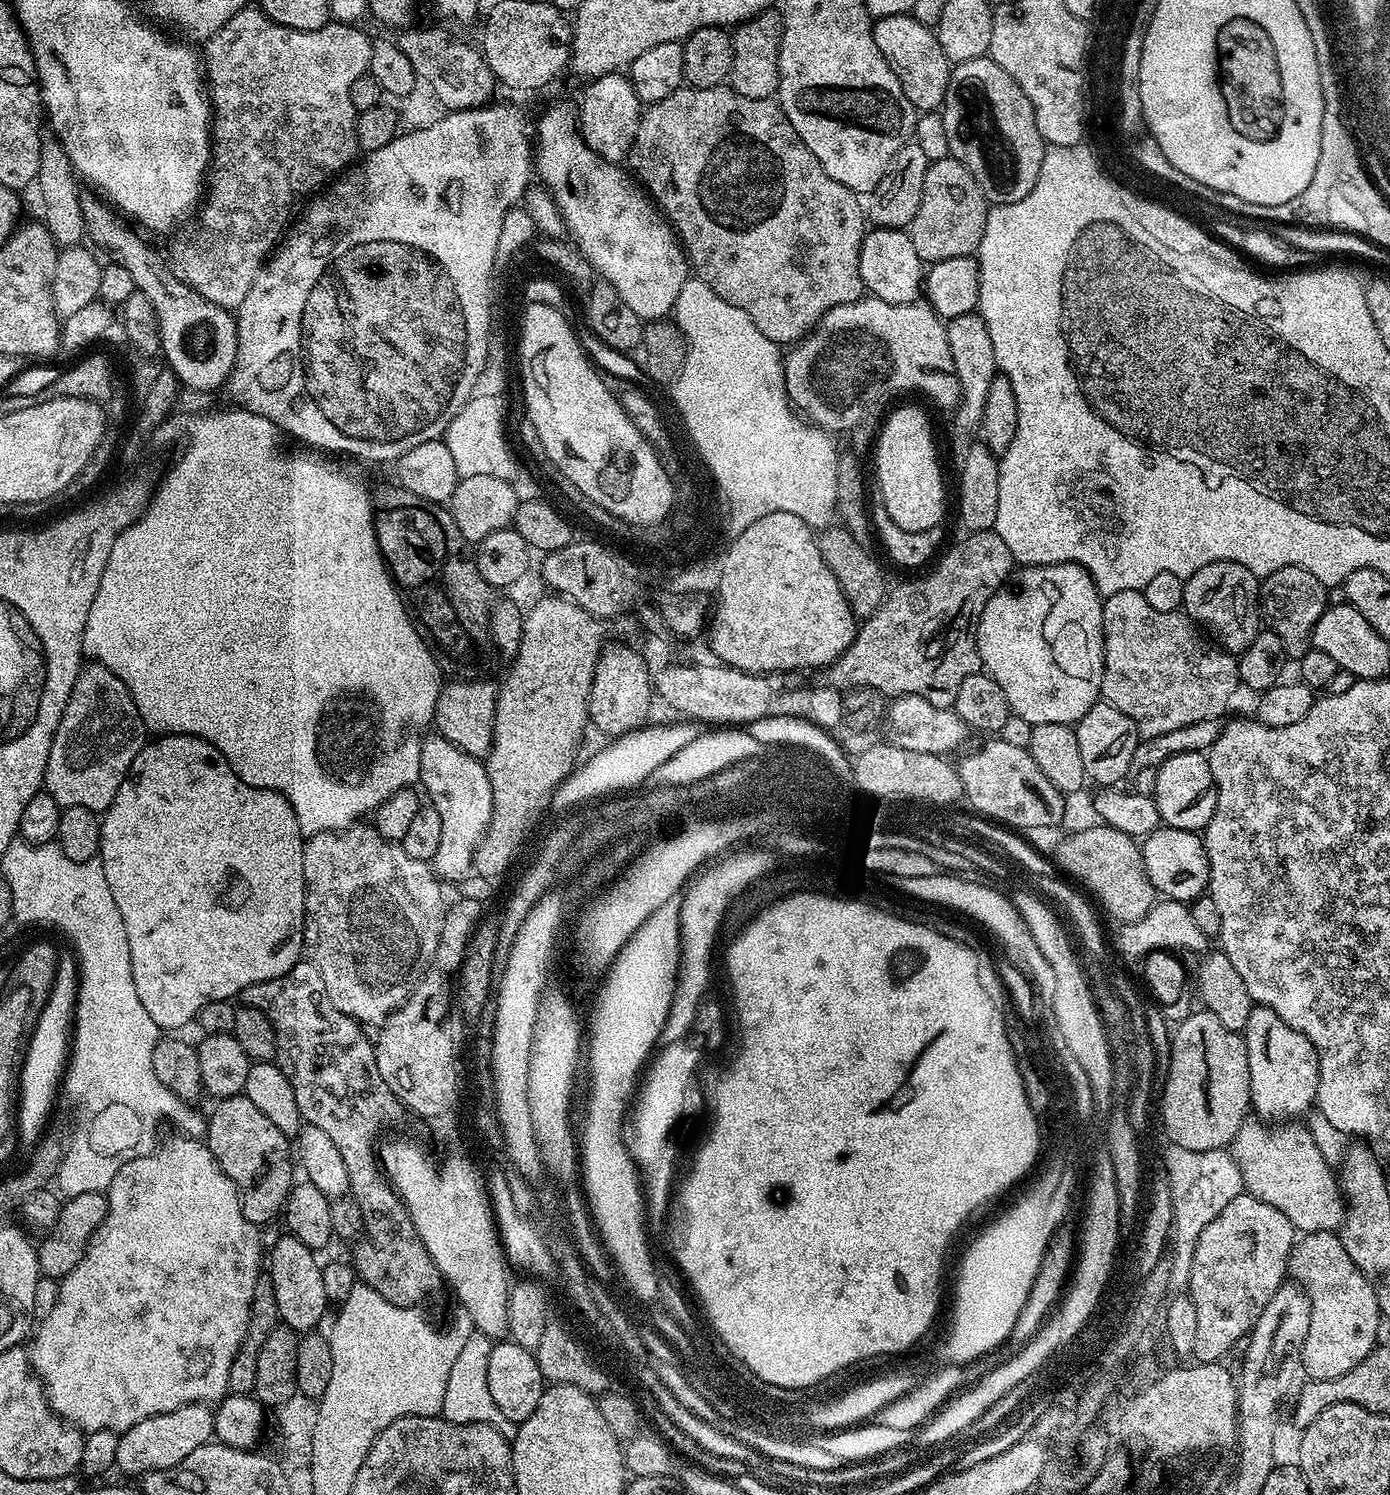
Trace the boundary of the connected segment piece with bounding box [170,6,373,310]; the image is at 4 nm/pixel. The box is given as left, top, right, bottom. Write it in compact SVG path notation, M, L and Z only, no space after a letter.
M249 6L238 14L234 14L234 18L230 18L230 22L226 22L226 26L222 26L203 45L202 67L206 73L207 83L210 85L213 115L210 175L206 180L206 195L203 197L202 207L195 217L195 220L197 219L196 225L192 228L192 241L181 252L176 252L170 256L170 260L174 265L178 279L189 284L198 294L202 294L202 298L206 298L218 306L229 310L239 309L240 303L246 298L246 294L250 294L250 286L254 286L254 278L271 257L278 241L285 235L286 229L293 219L292 207L300 203L303 205L313 193L323 189L329 182L335 181L357 159L356 117L358 113L354 102L350 102L350 85L354 82L354 78L368 72L373 41L371 39L358 41L356 52L336 52L336 40L332 37L332 31L331 27L310 30L309 32L294 30L290 26L282 26L278 22L274 22L266 13L260 11L259 7Z

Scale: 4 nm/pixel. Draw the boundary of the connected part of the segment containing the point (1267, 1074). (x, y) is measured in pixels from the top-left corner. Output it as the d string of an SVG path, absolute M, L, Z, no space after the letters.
M1253 1006L1242 1033L1250 1062L1252 1108L1260 1118L1300 1118L1316 1103L1320 1063L1316 1048L1294 1026L1286 1026L1274 1010Z

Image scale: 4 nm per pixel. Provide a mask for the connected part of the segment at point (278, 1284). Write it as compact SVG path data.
M291 1234L281 1235L269 1252L272 1253L266 1256L266 1274L274 1282L274 1299L278 1302L283 1327L293 1328L298 1334L319 1329L320 1319L330 1308L330 1301L322 1284L322 1264L316 1261L317 1253Z

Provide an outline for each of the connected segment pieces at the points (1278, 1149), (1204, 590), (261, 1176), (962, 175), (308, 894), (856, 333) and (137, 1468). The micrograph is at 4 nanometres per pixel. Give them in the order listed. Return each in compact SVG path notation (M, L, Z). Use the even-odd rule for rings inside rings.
M1249 1118L1238 1130L1232 1139L1230 1151L1232 1157L1238 1162L1242 1170L1242 1178L1247 1195L1258 1198L1276 1210L1282 1210L1286 1218L1295 1226L1297 1233L1310 1232L1336 1232L1343 1225L1346 1201L1340 1191L1340 1181L1333 1165L1328 1164L1318 1150L1317 1143L1311 1137L1311 1132L1300 1122L1276 1122L1271 1128L1271 1123L1260 1118Z
M1210 562L1185 579L1183 611L1205 633L1208 631L1223 651L1242 653L1262 631L1260 580L1238 562Z
M242 1094L227 1096L224 1100L216 1100L213 1105L212 1113L206 1116L207 1146L214 1154L218 1166L222 1166L226 1178L230 1178L230 1182L234 1182L236 1193L240 1196L244 1220L257 1226L265 1226L264 1224L270 1223L275 1216L277 1219L283 1213L284 1203L288 1200L288 1194L294 1183L294 1177L292 1177L294 1152L291 1147L288 1149L289 1137L285 1136L282 1130L278 1130L278 1126L274 1126L274 1122L270 1122L270 1118L266 1118L266 1114L259 1112L254 1107L254 1102L250 1102L250 1098L246 1098Z
M953 156L931 161L926 170L926 182L922 182L922 202L918 202L918 214L914 214L906 229L918 258L931 266L946 262L946 258L973 255L982 242L989 207L978 182L974 182L974 174L970 174L962 162Z
M357 822L351 828L344 828L341 832L316 832L307 837L302 854L304 867L304 952L306 959L314 966L318 966L318 974L322 974L322 982L326 986L326 999L342 1014L359 1020L361 1025L379 1026L387 1020L388 1015L408 1001L408 996L415 988L421 976L428 970L429 964L436 958L438 938L442 934L442 922L446 899L441 881L427 860L412 860L410 854L400 847L399 843L382 838L375 826L368 822Z
M865 295L863 298L855 300L853 304L843 304L831 308L803 340L787 349L784 356L784 389L788 392L793 409L809 424L822 428L829 434L837 434L836 432L844 432L847 428L854 427L879 400L886 399L891 392L904 392L907 388L913 388L916 392L925 392L940 408L952 410L960 402L960 383L958 382L958 374L954 370L954 358L950 358L950 342L946 342L946 324L927 302L891 304L890 302L882 302L882 298L877 296Z
M187 1404L178 1410L170 1410L166 1414L154 1414L154 1418L146 1418L120 1433L116 1468L133 1478L145 1476L147 1472L154 1470L170 1470L170 1466L178 1466L178 1462L182 1462L182 1458L187 1458L192 1451L198 1450L198 1446L209 1443L213 1436L214 1412L209 1405Z

